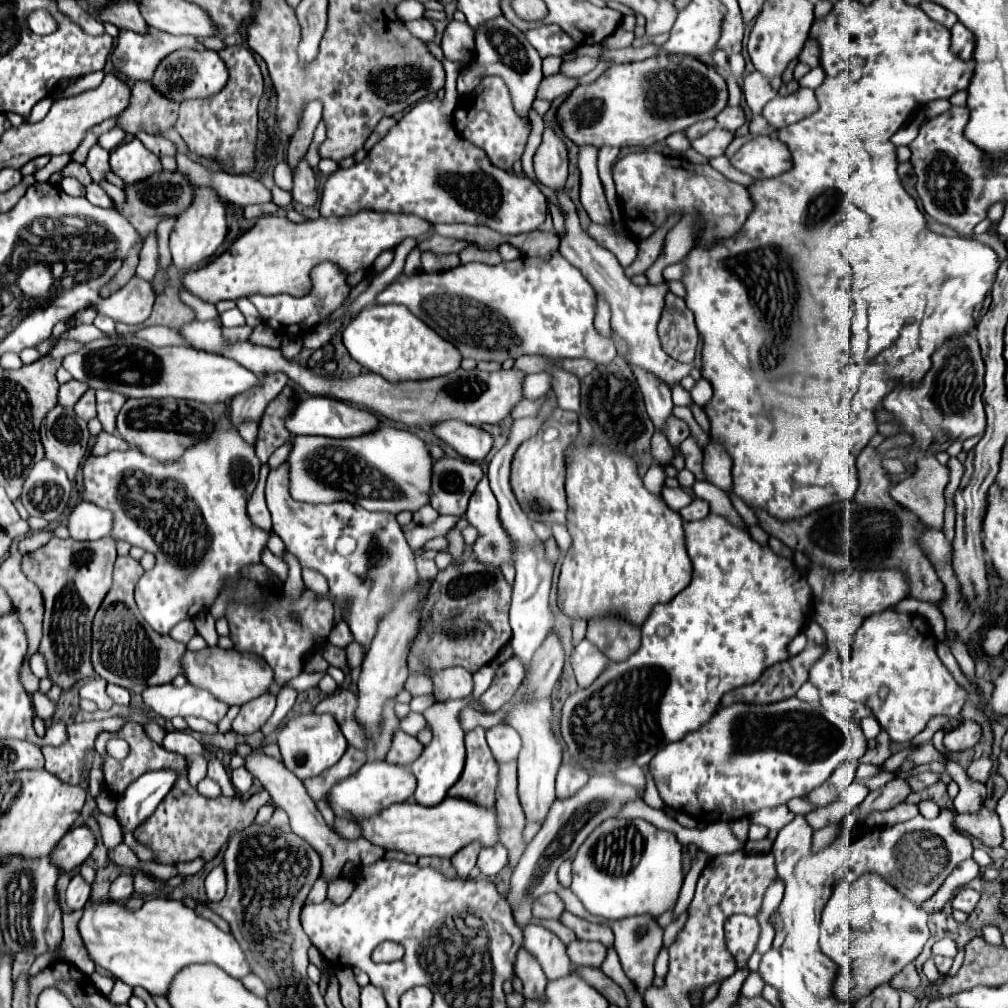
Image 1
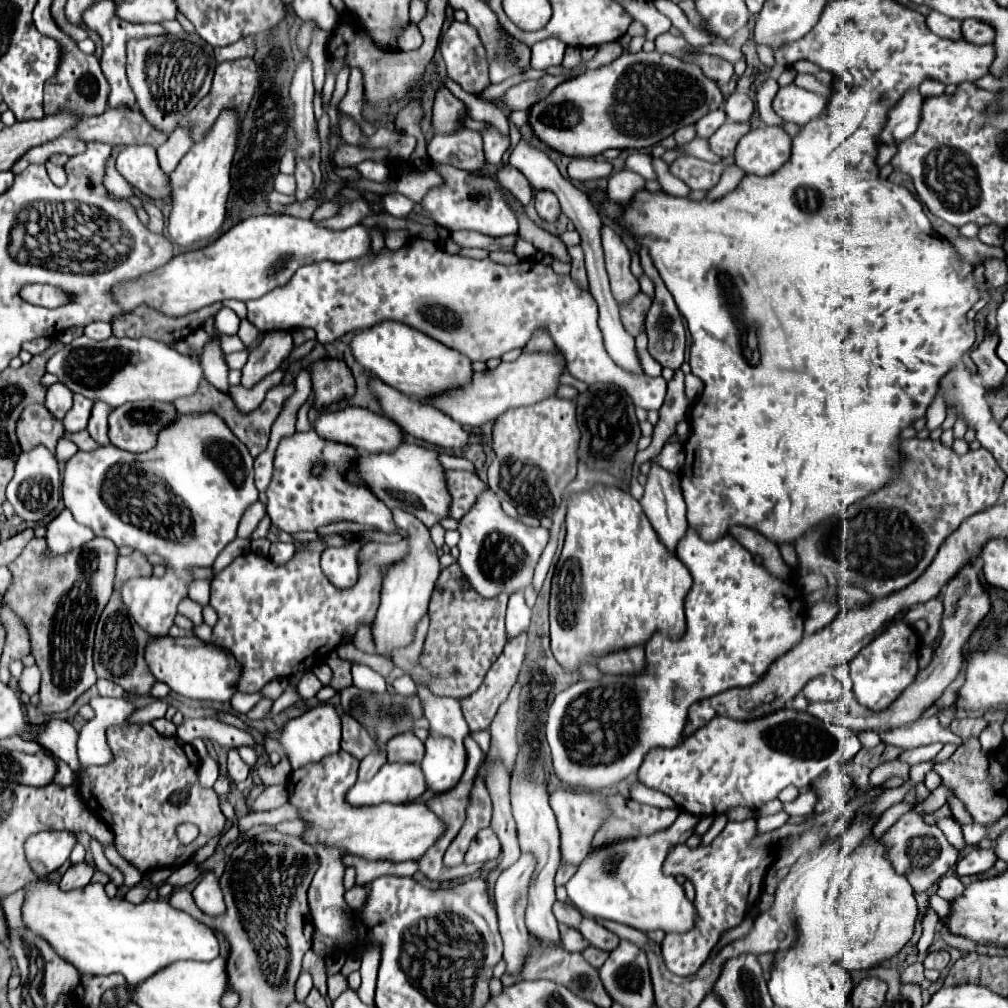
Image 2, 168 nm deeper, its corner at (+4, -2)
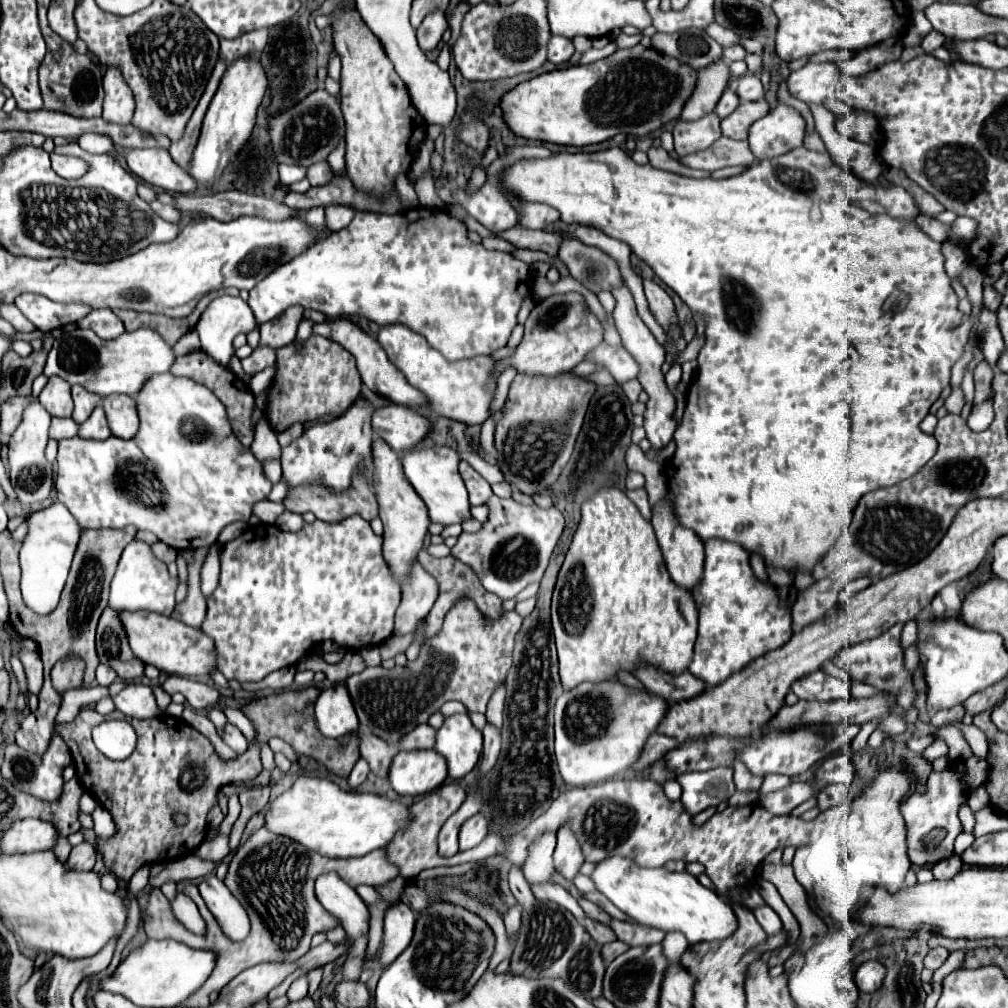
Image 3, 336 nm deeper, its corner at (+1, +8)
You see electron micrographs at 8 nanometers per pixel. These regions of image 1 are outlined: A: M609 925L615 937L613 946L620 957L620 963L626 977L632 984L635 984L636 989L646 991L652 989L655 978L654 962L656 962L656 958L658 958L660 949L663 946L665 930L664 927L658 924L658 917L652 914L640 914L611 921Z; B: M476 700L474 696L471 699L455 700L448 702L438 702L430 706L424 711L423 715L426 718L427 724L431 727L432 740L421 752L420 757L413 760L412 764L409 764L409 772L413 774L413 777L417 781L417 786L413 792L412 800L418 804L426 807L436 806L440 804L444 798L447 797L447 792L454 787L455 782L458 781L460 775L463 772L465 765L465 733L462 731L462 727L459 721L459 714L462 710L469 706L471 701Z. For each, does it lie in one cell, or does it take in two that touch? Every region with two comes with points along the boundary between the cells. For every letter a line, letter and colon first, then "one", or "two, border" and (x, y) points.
A: one
B: one

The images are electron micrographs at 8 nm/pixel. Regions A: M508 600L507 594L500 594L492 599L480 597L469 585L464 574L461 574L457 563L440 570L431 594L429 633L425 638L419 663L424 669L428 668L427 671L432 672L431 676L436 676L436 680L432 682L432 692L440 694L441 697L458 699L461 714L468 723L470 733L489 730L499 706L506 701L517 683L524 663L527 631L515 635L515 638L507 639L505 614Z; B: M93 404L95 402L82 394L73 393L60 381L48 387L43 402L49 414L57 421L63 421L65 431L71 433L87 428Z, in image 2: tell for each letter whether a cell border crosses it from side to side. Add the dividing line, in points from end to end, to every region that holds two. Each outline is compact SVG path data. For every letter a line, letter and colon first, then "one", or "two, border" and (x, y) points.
A: two, border (507, 639), (501, 652), (487, 669), (479, 686), (468, 694), (457, 698)
B: two, border (73, 393), (71, 408), (65, 414), (63, 420)

